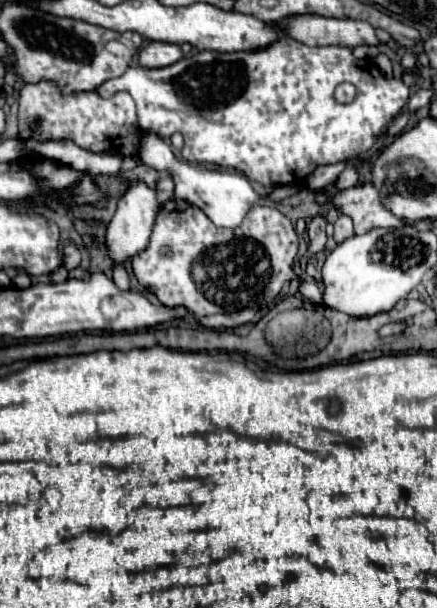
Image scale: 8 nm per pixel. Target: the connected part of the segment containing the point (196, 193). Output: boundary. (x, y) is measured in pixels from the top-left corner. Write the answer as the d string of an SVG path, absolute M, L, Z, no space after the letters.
M145 133L145 137L141 139L139 157L145 165L161 173L165 171L175 183L175 197L191 205L197 205L217 227L237 227L247 215L247 211L259 199L259 195L253 191L251 183L243 177L243 174L228 168L209 169L197 163L187 163L183 159L177 161L171 147L153 133Z

